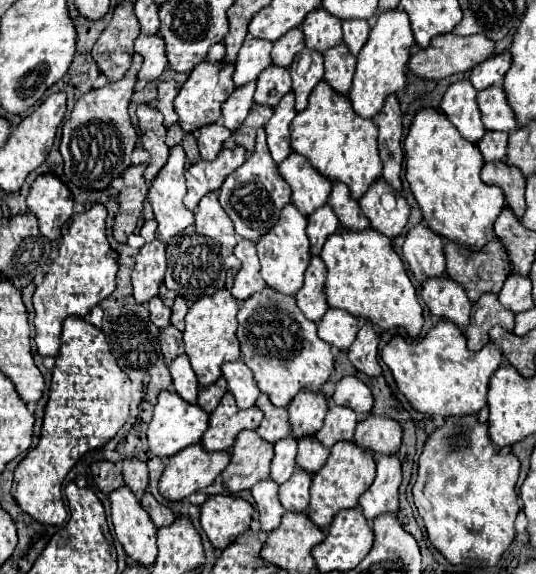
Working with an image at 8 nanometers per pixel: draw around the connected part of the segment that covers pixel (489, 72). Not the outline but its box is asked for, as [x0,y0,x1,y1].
[469,54,511,90]

